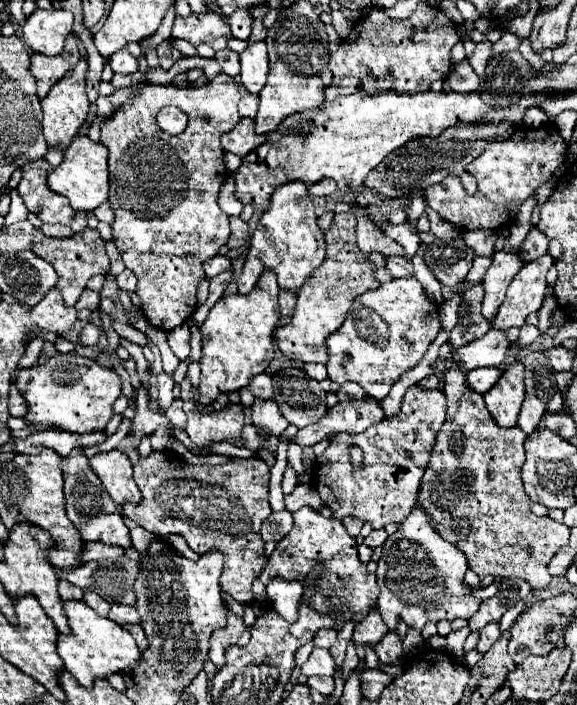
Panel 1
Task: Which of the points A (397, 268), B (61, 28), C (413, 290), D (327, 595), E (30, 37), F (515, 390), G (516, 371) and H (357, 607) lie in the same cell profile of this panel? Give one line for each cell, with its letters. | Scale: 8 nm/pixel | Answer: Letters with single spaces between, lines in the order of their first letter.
A
B E
C
D H
F G

